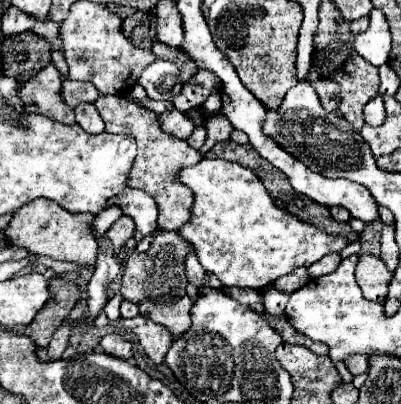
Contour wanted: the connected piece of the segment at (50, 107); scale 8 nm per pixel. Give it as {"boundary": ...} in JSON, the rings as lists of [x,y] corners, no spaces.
{"boundary":[[[50,64],[22,85],[18,96],[30,114],[42,114],[54,122],[76,124],[74,110],[62,100],[60,72]]]}

